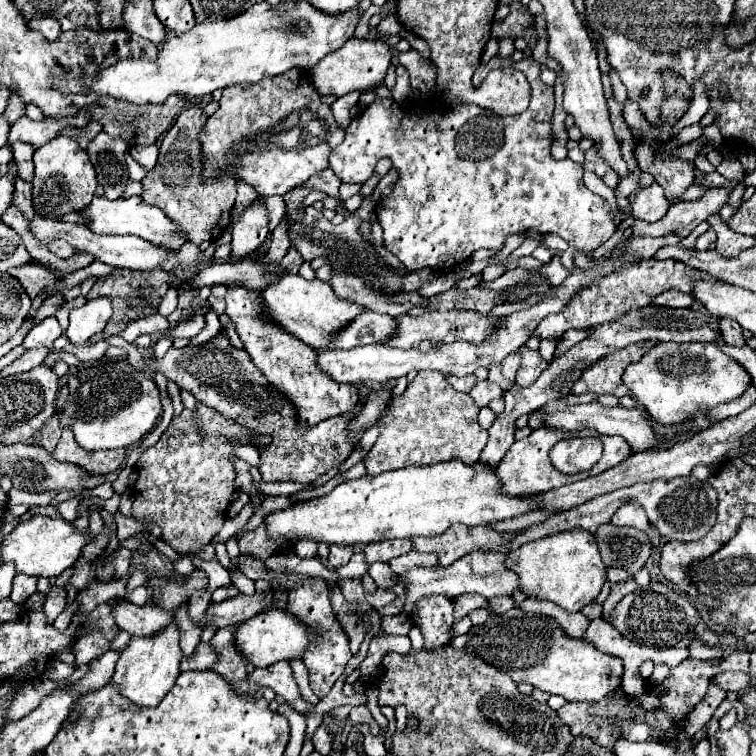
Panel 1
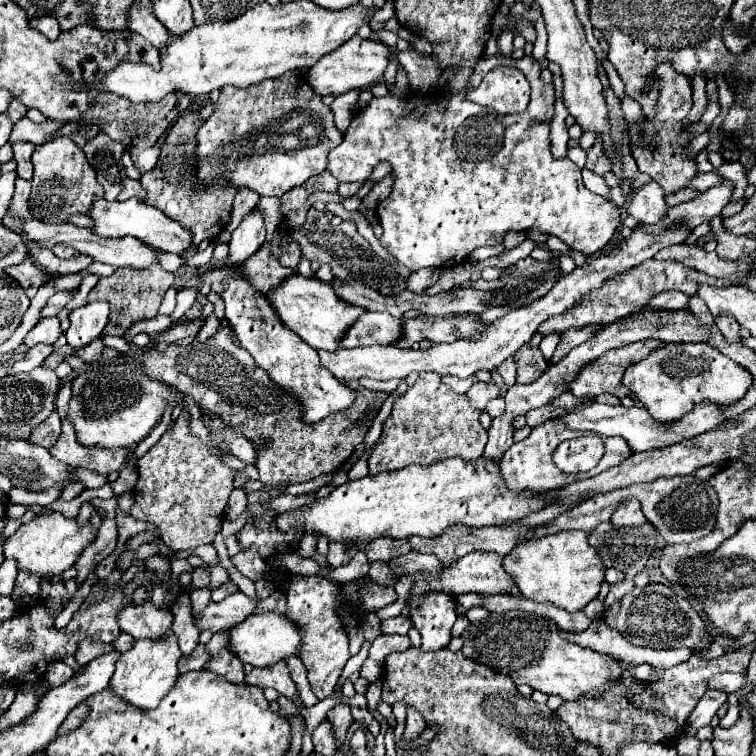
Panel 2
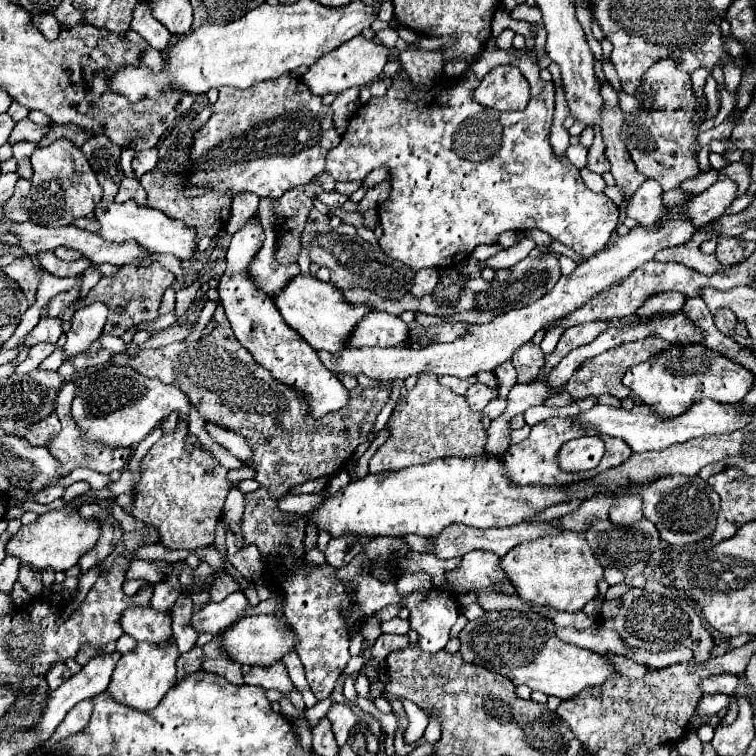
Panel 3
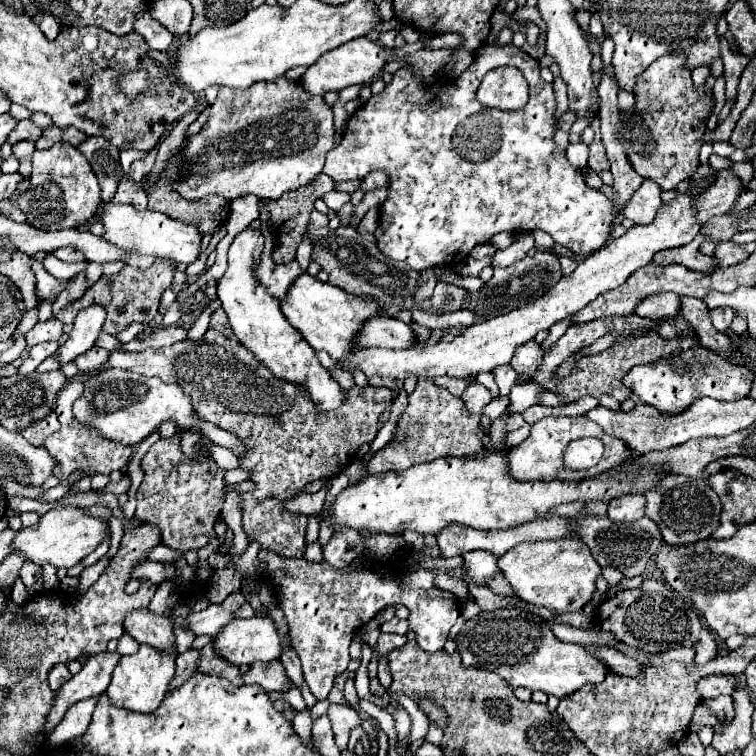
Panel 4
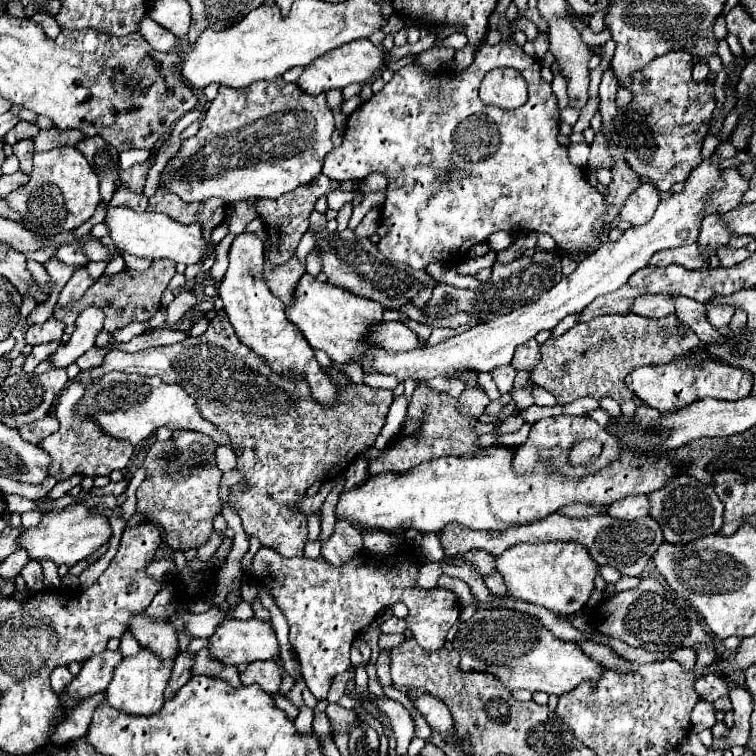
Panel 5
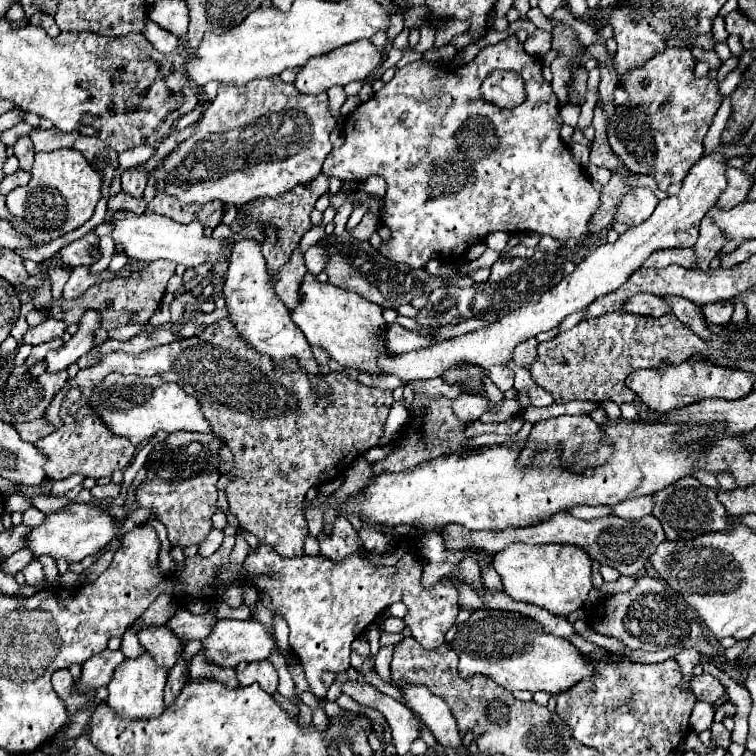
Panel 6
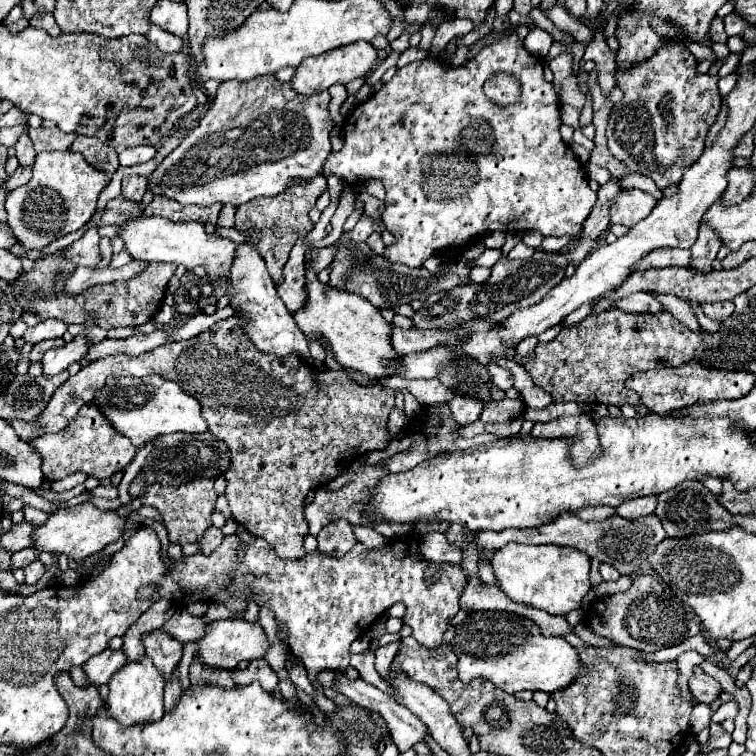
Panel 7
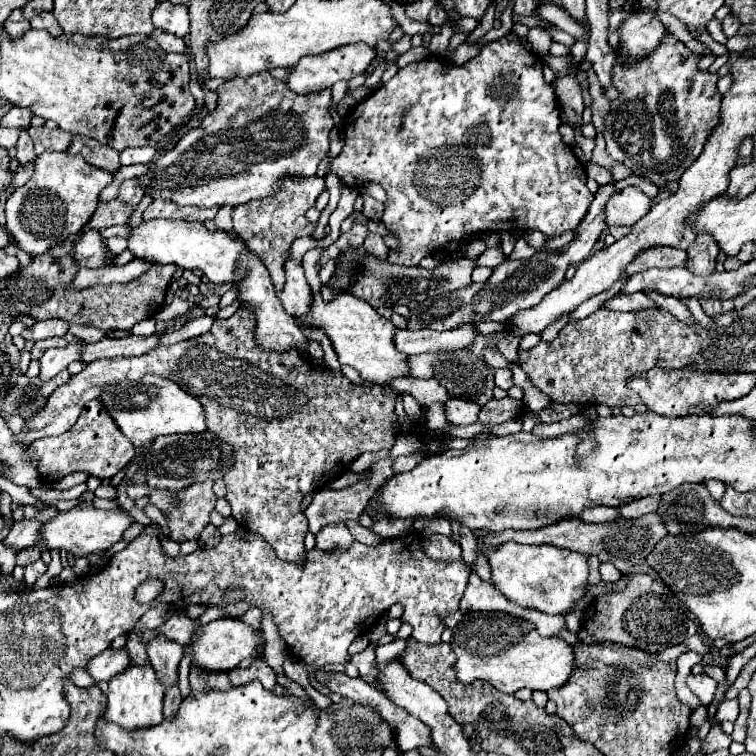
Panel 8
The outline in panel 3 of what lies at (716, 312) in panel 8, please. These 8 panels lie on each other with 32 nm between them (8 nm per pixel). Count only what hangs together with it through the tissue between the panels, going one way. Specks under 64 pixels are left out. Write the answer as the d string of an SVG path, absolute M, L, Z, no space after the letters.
M722 310L714 316L714 324L722 334L728 334L728 338L736 336L736 316L730 310Z

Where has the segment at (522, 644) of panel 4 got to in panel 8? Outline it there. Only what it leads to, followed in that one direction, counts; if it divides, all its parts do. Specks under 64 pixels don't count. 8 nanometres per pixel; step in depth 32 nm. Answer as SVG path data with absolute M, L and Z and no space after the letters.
M468 612L464 620L454 626L450 646L458 658L454 668L460 682L468 684L480 678L506 694L522 688L542 692L560 688L576 670L574 648L570 644L558 636L542 638L532 622L506 612Z

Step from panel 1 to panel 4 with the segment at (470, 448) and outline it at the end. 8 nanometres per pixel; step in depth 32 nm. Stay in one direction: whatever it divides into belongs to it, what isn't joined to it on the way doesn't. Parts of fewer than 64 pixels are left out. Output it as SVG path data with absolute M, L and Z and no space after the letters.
M424 378L418 380L414 392L408 394L408 406L396 422L392 440L368 462L368 474L404 470L442 456L476 456L484 450L484 436L486 434L480 430L480 416L464 412L464 400L436 386L434 378Z

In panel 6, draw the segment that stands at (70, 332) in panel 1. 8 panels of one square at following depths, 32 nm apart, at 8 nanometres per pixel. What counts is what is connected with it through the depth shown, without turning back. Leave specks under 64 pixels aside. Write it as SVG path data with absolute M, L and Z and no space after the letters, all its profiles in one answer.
M96 310L84 312L84 316L80 318L80 324L78 324L78 332L64 346L46 354L48 372L64 370L70 364L74 364L80 356L84 356L94 346L94 330L98 330L100 326L102 326L100 312L96 312Z

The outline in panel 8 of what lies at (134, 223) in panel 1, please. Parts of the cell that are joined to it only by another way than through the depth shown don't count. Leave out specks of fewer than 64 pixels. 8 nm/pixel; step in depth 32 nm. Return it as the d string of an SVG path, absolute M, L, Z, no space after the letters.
M164 218L142 220L138 226L130 228L128 234L128 250L146 262L160 262L160 264L176 264L186 270L200 268L204 270L206 278L212 284L234 282L234 266L238 262L240 252L244 250L244 242L232 240L226 232L216 230L208 232L200 222L172 222Z

